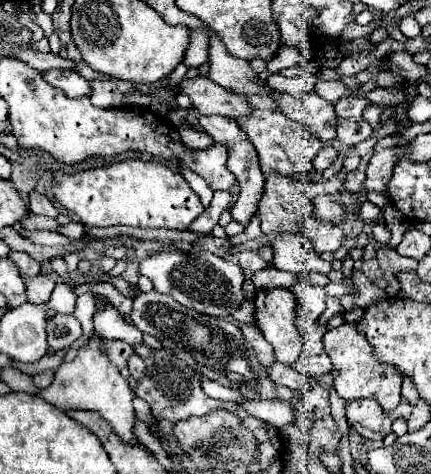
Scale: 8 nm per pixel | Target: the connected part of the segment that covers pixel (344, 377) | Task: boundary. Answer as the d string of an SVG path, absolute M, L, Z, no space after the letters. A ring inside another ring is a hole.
M345 323L337 329L331 329L323 335L323 345L325 345L325 353L329 355L331 363L333 363L333 387L337 391L339 397L343 397L345 401L353 401L353 399L375 399L383 411L393 411L401 399L401 373L387 363L381 363L375 359L369 341L357 333L357 325L355 323Z

